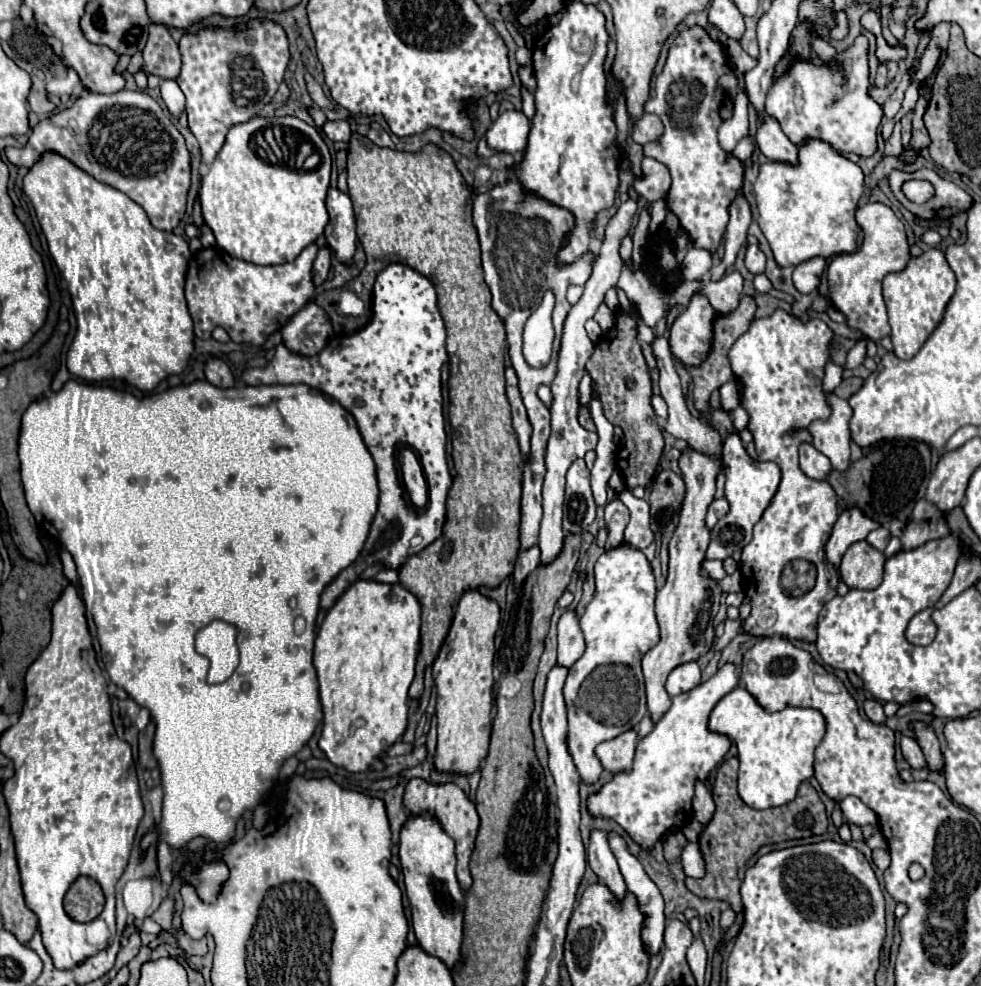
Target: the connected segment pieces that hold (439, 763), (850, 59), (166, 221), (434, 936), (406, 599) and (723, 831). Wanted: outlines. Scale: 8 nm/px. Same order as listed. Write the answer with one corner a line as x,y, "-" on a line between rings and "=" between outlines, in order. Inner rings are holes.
466,590
454,610
452,628
440,648
432,666
436,682
436,718
438,718
438,746
434,766
444,772
470,774
488,752
490,738
490,704
492,704
492,660
494,634
498,630
500,608
496,600
482,596
478,590
=
856,38
854,46
840,52
838,60
830,60
832,66
816,66
792,60
790,70
778,78
766,98
766,114
776,118
782,132
798,148
818,138
828,142
838,152
854,152
858,156
872,156
876,152
876,130
880,126
882,108
868,98
868,40
-
794,90
802,90
802,104
796,102
=
122,90
116,94
84,94
80,96
72,108
64,108
52,118
44,118
30,134
28,144
24,148
6,148
6,158
14,166
32,168
32,164
46,152
58,152
74,162
78,168
88,172
98,182
104,182
112,188
128,194
136,204
144,208
150,222
158,230
174,230
184,216
186,196
190,188
190,152
186,150
184,136
176,130
172,120
164,114
160,104
146,94
144,90
=
432,814
408,816
400,830
398,858
402,864
406,896
412,908
412,928
418,944
452,968
460,958
464,912
464,890
456,878
454,840
440,830
440,822
436,822
=
356,580
328,610
316,636
314,668
318,672
320,702
324,712
318,746
332,764
350,772
362,772
366,768
380,770
382,762
376,758
406,730
408,686
414,678
414,664
420,642
420,602
400,584
394,584
394,590
398,600
390,602
386,598
390,592
388,584
376,580
=
730,758
730,760
722,762
718,768
714,786
712,786
716,812
714,812
712,820
706,824
704,832
700,834
700,850
702,850
704,862
706,862
706,876
700,880
686,878
686,886
700,898
728,902
732,906
732,910
736,914
740,914
742,902
740,902
738,868
744,866
764,844
776,844
776,842
784,842
784,840
824,834
826,826
828,826
828,818
826,818
824,804
810,782
802,782
798,788
798,796
790,804
776,808
776,816
774,816
772,814
774,810
754,810
740,800
740,796
736,792
736,774
738,774
738,758

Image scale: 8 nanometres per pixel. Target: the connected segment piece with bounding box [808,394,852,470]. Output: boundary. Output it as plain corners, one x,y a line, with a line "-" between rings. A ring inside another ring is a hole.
828,394
828,404
832,406
830,418
812,422
808,428
814,438
812,444
832,462
834,470
848,470
848,466
850,466
848,420
852,416
852,410
846,400
834,396
834,394

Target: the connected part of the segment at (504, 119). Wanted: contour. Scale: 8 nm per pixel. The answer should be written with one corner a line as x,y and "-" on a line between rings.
506,110
486,132
488,146
498,152
510,152
515,165
522,162
526,138
530,130
530,120
520,110

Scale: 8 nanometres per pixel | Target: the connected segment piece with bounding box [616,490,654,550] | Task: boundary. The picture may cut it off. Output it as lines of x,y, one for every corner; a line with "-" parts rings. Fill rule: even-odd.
628,490
616,492
616,498
620,498
624,502
624,506
630,510
630,522
624,530
624,540
634,548
644,550
646,546
650,546
654,542
654,534
650,530
650,514
648,514
650,506
648,506
648,502
636,498

